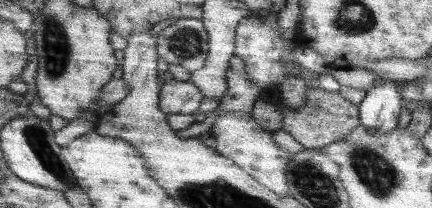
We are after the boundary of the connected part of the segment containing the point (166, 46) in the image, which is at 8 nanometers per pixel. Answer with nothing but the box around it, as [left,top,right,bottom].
[159,18,211,74]

